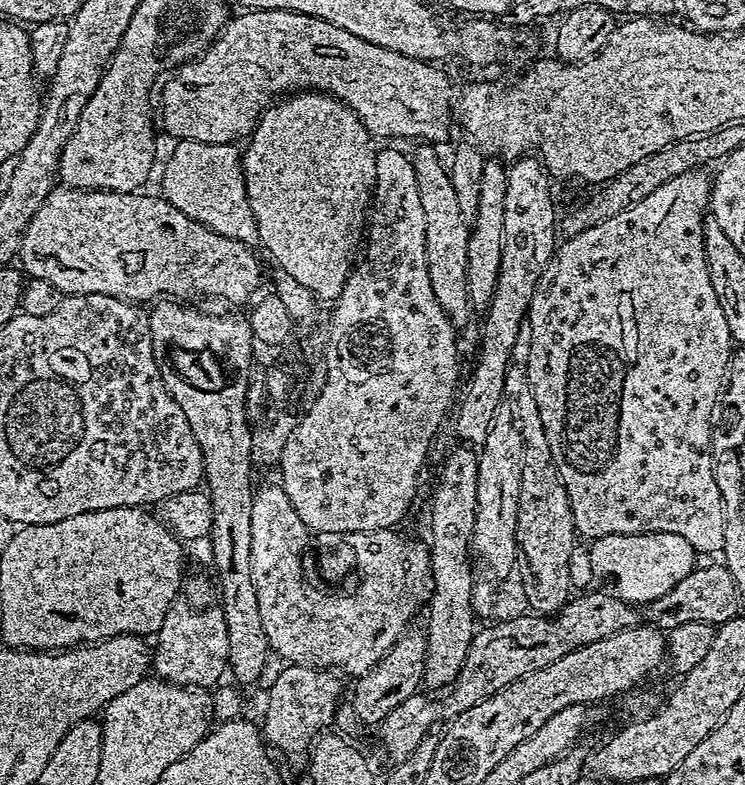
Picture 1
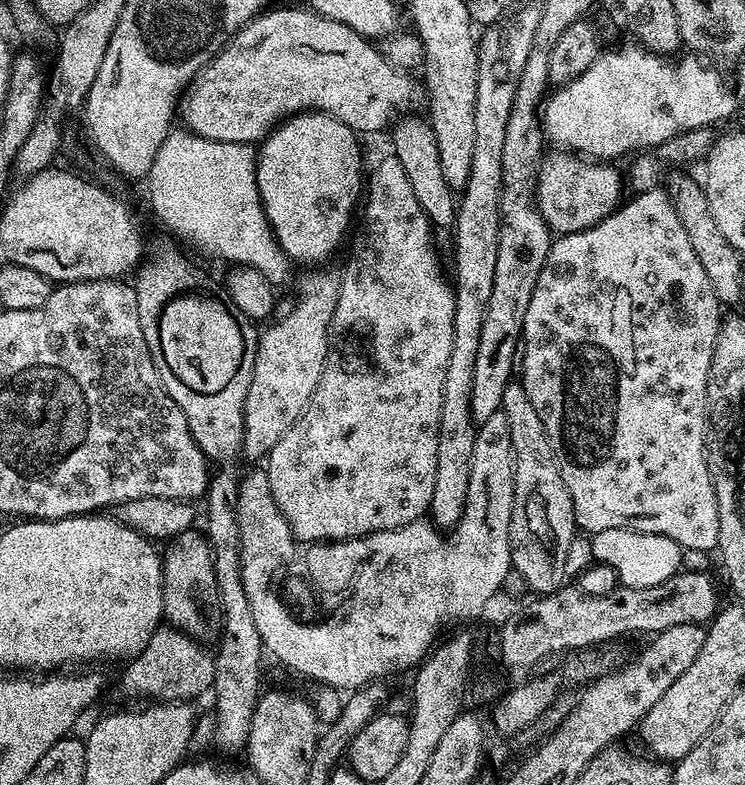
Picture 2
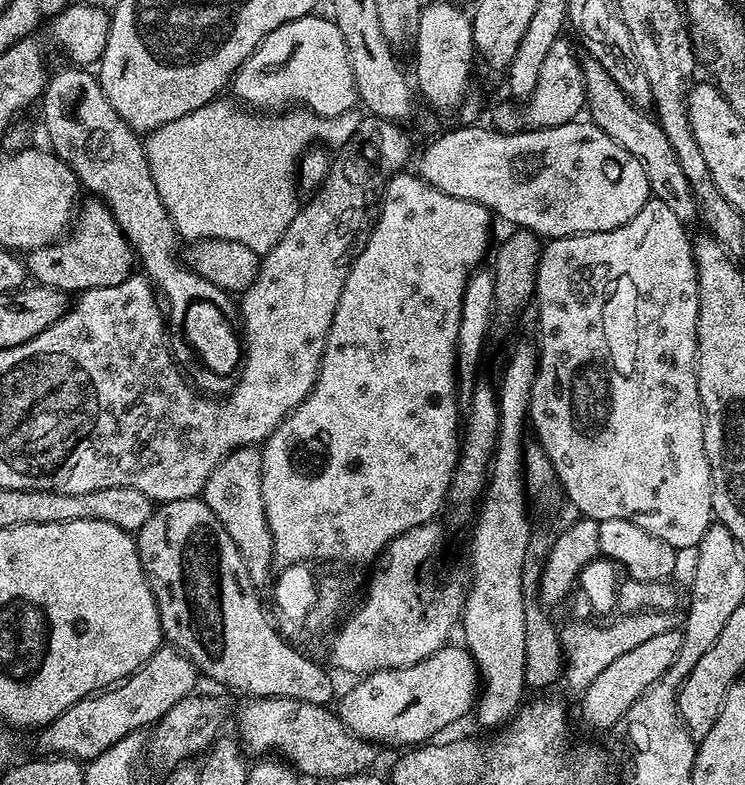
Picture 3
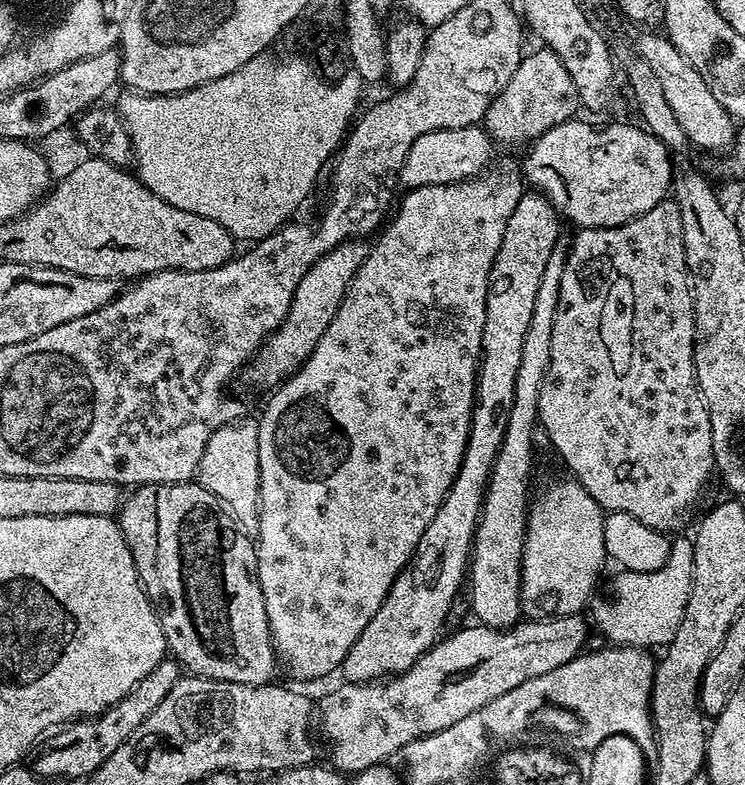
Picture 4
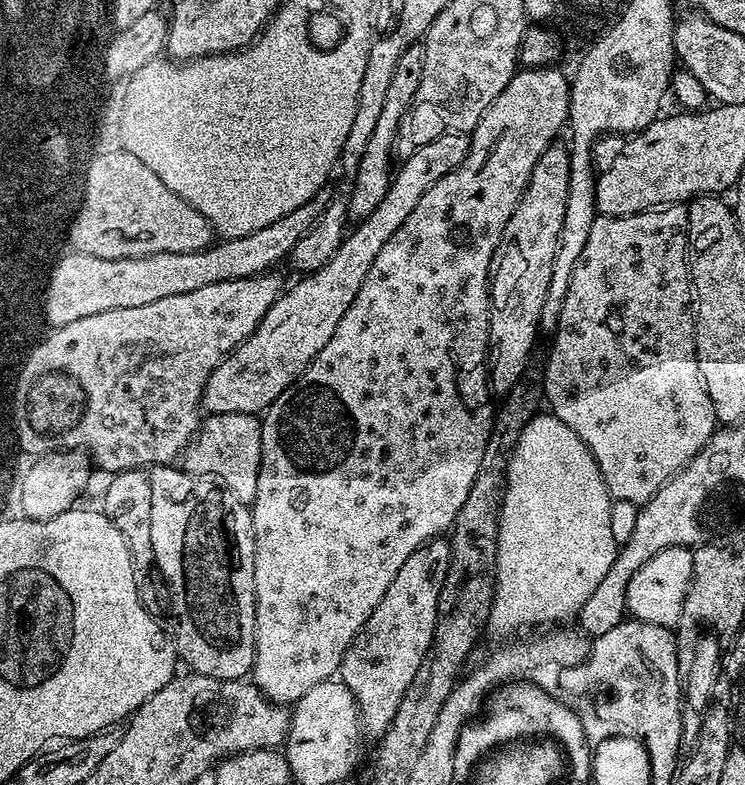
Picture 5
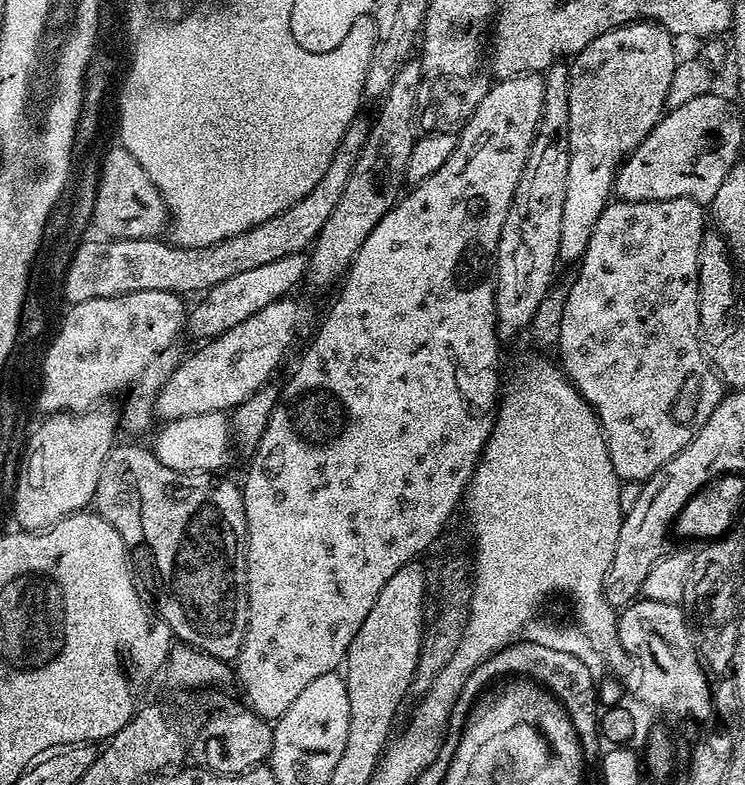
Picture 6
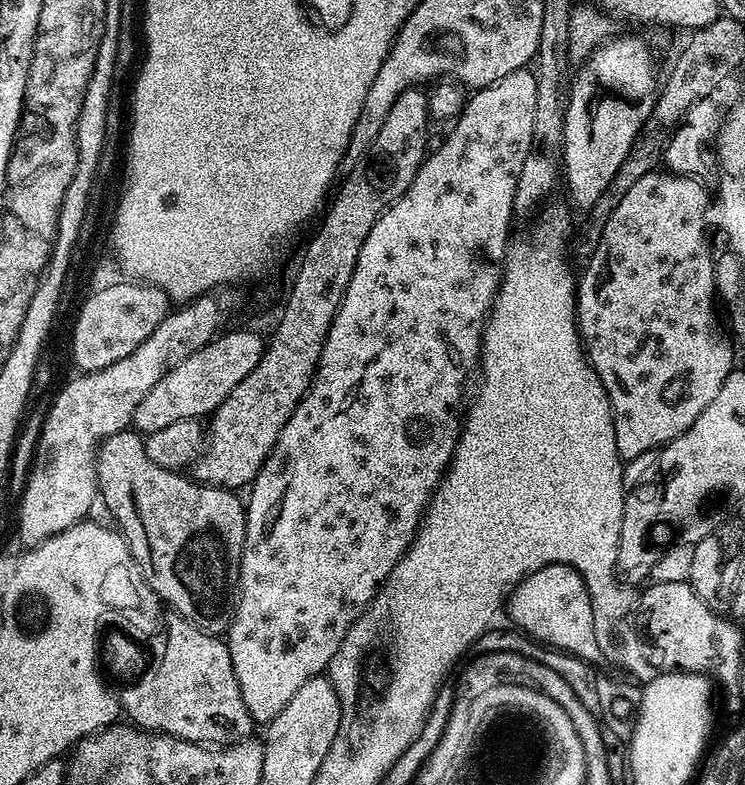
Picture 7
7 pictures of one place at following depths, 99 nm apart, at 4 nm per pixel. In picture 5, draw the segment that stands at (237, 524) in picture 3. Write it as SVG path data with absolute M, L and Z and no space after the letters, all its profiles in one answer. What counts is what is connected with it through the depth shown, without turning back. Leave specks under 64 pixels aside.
M214 412L203 417L188 447L182 453L183 471L211 478L227 488L233 501L251 505L256 497L260 469L260 420L250 414Z

